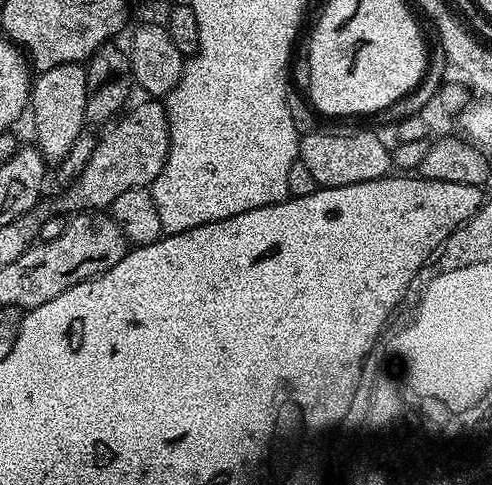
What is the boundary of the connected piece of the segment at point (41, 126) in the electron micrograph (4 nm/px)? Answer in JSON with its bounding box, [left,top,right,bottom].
[29,63,87,163]

